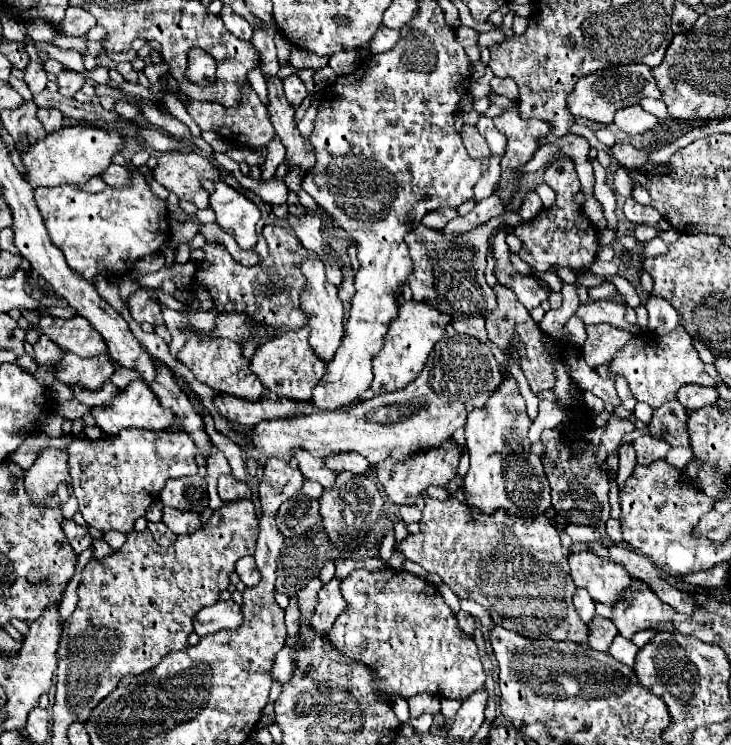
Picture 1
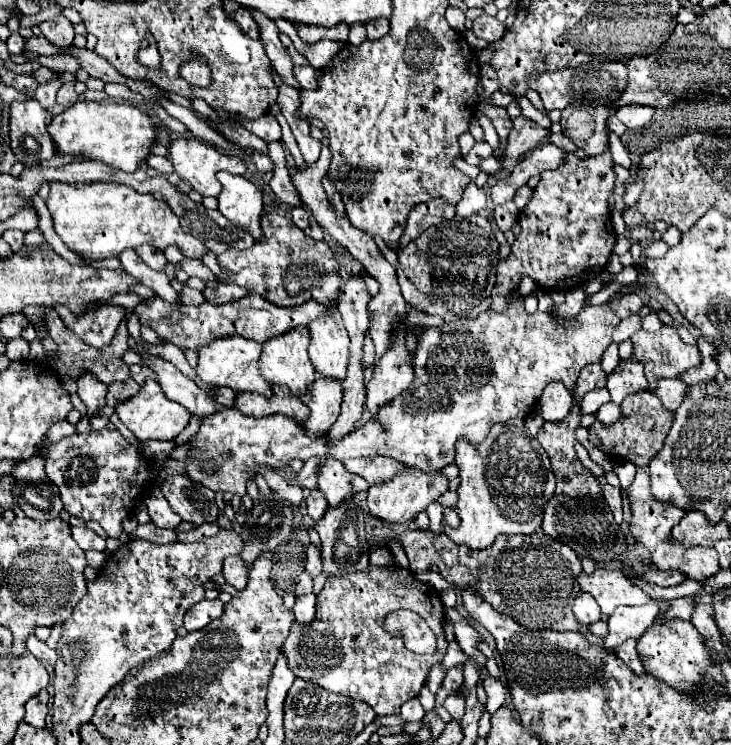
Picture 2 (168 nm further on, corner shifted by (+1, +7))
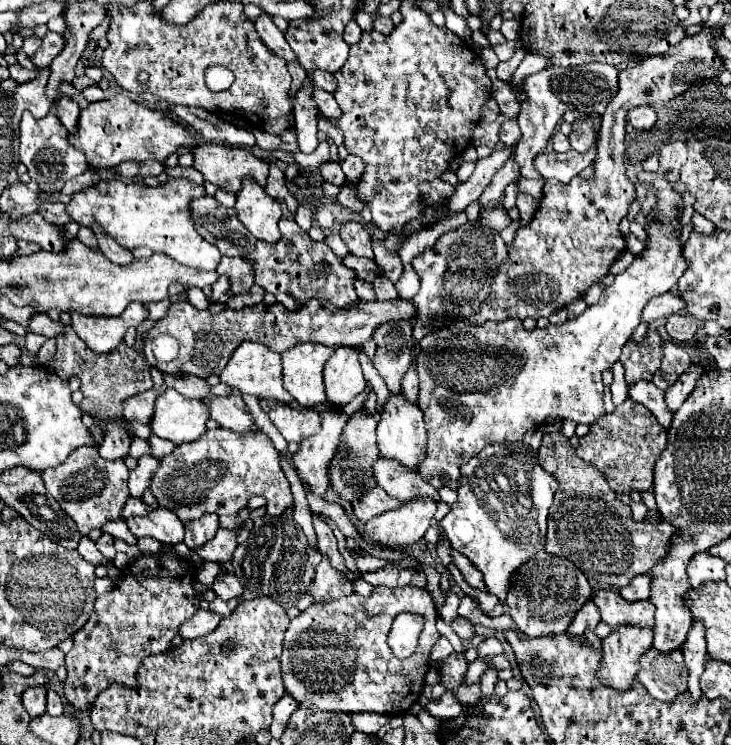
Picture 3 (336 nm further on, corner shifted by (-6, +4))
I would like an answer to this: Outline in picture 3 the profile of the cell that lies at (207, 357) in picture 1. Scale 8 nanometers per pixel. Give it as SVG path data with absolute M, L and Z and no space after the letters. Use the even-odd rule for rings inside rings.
M243 342L227 362L225 370L221 372L221 382L241 390L241 394L253 394L257 398L269 398L279 402L293 402L293 396L283 388L283 374L281 374L281 356L277 352L271 352L269 348L263 348L255 342Z

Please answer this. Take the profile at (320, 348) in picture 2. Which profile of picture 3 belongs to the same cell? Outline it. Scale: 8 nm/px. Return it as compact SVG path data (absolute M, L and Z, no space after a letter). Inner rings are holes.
M337 346L333 356L327 360L325 370L327 402L335 408L349 404L357 394L365 390L365 378L357 352L349 346Z

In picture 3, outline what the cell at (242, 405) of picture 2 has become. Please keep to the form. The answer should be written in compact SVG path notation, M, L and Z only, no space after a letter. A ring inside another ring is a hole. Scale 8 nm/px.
M261 400L261 408L269 414L287 442L303 442L321 428L321 416L313 408L305 408L299 402L281 404L277 400Z

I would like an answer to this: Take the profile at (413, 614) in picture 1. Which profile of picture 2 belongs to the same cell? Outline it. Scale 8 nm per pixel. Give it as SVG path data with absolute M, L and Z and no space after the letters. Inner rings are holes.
M368 565L364 571L328 577L318 595L316 621L304 625L304 629L296 629L294 623L282 649L288 653L288 663L296 677L308 679L332 693L364 701L378 715L392 715L400 713L402 703L418 697L430 669L442 663L446 643L440 593L430 583L420 581L410 569ZM396 609L410 609L428 623L438 639L438 655L412 653L404 647L402 639L390 637L384 631L384 617Z

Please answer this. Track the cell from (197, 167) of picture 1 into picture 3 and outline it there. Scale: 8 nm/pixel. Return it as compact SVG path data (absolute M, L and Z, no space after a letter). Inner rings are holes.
M199 144L193 148L193 166L203 174L203 178L227 192L239 192L243 178L253 178L261 186L267 182L269 164L245 148L237 146L223 146L223 144Z

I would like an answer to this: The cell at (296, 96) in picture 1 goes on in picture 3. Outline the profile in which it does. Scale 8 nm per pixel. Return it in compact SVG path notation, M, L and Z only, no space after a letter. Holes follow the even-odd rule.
M313 72L313 80L315 80L315 86L319 86L321 90L325 90L325 92L335 92L335 88L337 88L337 84L335 84L335 78L333 78L333 74L329 74L329 72Z

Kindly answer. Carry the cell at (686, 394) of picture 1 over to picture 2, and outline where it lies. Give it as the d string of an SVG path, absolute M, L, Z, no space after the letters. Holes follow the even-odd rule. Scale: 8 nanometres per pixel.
M660 381L660 389L656 389L656 395L660 397L660 401L664 401L664 407L666 409L672 409L676 411L680 407L680 403L688 397L688 391L690 391L690 385L686 385L684 381Z

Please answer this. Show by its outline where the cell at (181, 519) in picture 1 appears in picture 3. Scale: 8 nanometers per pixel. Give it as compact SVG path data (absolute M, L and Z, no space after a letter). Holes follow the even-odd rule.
M155 508L147 516L131 516L127 526L133 536L151 536L157 542L175 546L183 542L183 524L177 514L171 514L169 508Z

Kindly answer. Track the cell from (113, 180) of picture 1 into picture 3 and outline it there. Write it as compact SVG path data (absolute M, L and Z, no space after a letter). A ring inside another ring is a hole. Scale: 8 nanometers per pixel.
M213 196L191 202L197 232L223 256L247 256L255 248L255 238L239 222L235 208L221 206Z

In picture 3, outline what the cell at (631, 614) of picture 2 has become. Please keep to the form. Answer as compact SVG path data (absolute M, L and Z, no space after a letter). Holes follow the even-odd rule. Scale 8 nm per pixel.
M619 628L603 640L603 658L595 672L603 686L617 692L631 690L637 682L639 656L653 644L653 632L649 628Z

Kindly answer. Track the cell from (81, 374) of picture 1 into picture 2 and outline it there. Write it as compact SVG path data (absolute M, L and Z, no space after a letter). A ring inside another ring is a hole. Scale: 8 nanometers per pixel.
M82 371L76 383L78 383L78 397L84 401L84 405L88 407L88 415L92 417L98 407L106 405L104 401L106 385L98 377L94 377L90 371Z

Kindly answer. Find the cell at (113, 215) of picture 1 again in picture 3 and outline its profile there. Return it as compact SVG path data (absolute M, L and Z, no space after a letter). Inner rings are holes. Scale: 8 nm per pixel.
M169 178L165 184L159 186L141 186L133 182L125 184L119 180L111 180L99 182L97 186L89 186L73 194L73 200L67 204L67 214L81 226L99 222L103 230L123 248L131 250L137 246L147 246L153 252L171 256L183 266L215 270L219 266L221 254L215 246L199 236L189 210L189 202L201 196L205 196L205 188L185 178Z

